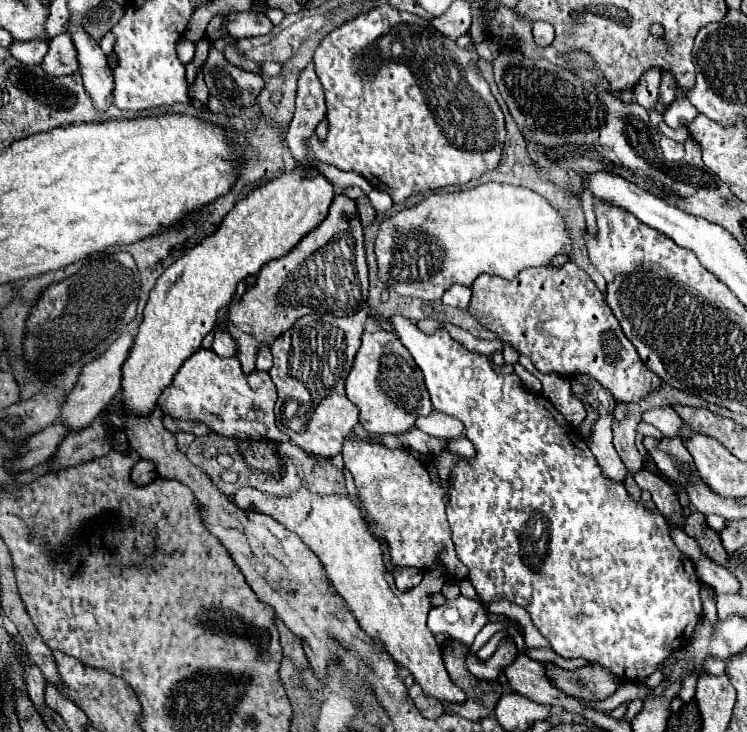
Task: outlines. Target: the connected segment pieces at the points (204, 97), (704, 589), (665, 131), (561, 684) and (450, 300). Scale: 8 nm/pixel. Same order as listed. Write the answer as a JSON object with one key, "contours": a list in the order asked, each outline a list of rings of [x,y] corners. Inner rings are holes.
{"contours":[[[[199,70],[195,84],[189,88],[189,94],[191,94],[191,98],[201,100],[203,104],[209,102],[209,90],[207,90],[207,86],[205,86],[205,82],[203,82],[203,70]]],[[[701,586],[701,602],[703,602],[703,614],[711,624],[717,622],[717,610],[715,610],[715,590],[711,586]]],[[[661,121],[658,127],[663,135],[677,142],[684,143],[690,135],[686,127],[681,127],[679,129],[672,129],[664,121]]],[[[545,662],[543,666],[547,666],[547,676],[559,690],[581,700],[602,701],[619,688],[617,678],[599,666],[573,671],[561,668],[555,662]]],[[[453,284],[451,288],[445,290],[445,294],[441,296],[441,302],[445,306],[455,306],[455,308],[467,308],[469,300],[471,300],[471,288],[463,286],[463,284]]]]}

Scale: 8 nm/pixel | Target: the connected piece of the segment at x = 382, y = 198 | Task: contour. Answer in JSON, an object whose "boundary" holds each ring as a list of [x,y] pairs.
{"boundary":[[[373,188],[373,192],[369,194],[369,200],[371,200],[371,204],[375,206],[377,212],[385,212],[385,210],[393,204],[393,200],[391,200],[389,194],[383,194],[381,190],[375,190],[375,188]]]}

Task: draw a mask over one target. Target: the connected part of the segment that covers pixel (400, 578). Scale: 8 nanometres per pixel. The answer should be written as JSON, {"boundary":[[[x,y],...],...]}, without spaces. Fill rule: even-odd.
{"boundary":[[[383,544],[383,554],[385,554],[385,564],[387,564],[389,572],[395,576],[395,582],[397,582],[397,588],[399,588],[399,590],[411,590],[411,588],[415,588],[415,586],[421,582],[423,574],[421,574],[417,568],[395,568],[395,566],[391,564],[385,544]]]}

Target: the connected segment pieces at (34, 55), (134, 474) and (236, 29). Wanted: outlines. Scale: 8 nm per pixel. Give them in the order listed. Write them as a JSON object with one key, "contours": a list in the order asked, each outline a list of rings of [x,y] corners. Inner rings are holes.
{"contours":[[[[39,38],[39,42],[35,42],[35,40],[31,40],[31,42],[13,42],[9,46],[9,50],[23,64],[41,64],[41,60],[47,54],[47,44],[41,38]]],[[[139,460],[135,464],[135,468],[131,470],[131,480],[139,486],[153,482],[155,480],[155,466],[151,466],[151,462],[147,462],[147,460]]],[[[235,12],[229,14],[227,22],[227,32],[233,38],[249,38],[249,36],[259,36],[259,34],[269,34],[273,28],[271,20],[263,14],[255,12]]]]}

